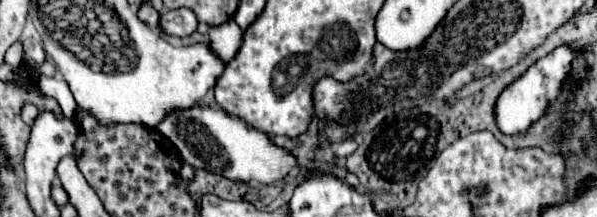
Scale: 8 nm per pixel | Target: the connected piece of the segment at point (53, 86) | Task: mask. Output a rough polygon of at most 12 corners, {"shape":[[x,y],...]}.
{"shape":[[39,77],[37,87],[55,97],[67,119],[77,113],[77,103],[65,81]]}

